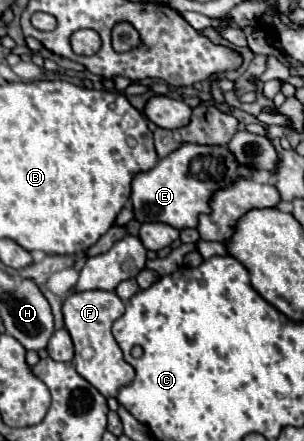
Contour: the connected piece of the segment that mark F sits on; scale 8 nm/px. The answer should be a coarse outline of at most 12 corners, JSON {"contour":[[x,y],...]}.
{"contour":[[72,292],[62,306],[74,364],[102,396],[134,380],[112,336],[116,292]]}

